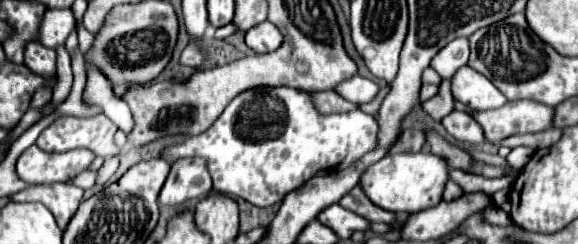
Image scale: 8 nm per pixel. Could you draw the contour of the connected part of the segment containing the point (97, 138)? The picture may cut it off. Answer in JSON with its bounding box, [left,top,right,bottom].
[37,115,121,159]

